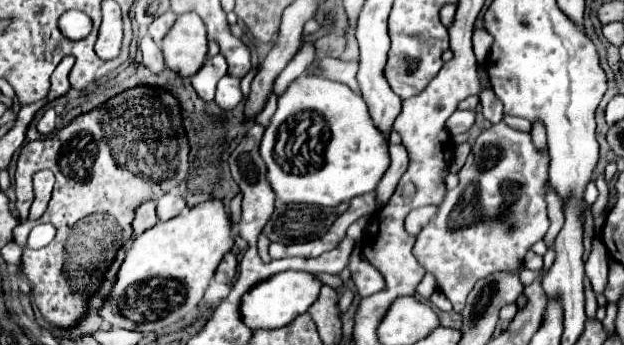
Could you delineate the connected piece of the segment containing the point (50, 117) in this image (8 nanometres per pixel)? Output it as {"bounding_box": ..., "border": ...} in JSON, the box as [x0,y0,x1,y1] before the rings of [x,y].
{"bounding_box":[39,109,55,135],"border":[[[47,109],[39,119],[39,133],[49,135],[53,129],[55,129],[55,111]]]}

